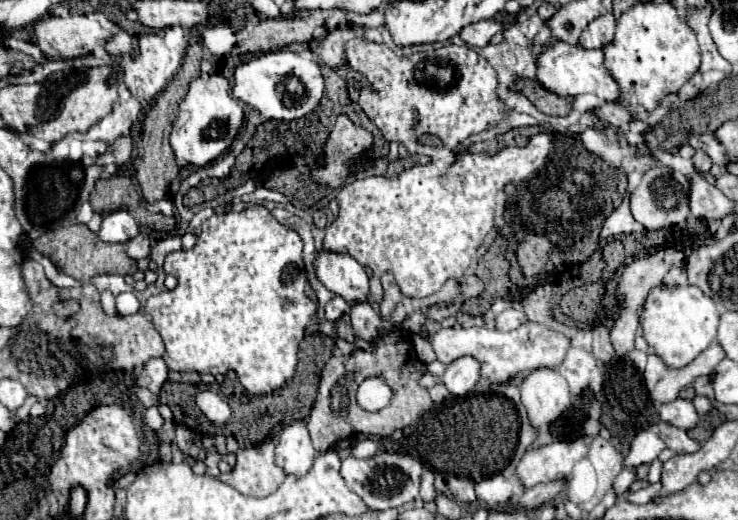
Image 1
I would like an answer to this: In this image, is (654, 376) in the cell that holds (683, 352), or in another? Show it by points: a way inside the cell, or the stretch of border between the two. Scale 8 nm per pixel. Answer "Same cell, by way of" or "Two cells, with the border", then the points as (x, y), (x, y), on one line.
Two cells, with the border (650, 351), (659, 358), (662, 358), (665, 364), (679, 369), (696, 361), (716, 341)

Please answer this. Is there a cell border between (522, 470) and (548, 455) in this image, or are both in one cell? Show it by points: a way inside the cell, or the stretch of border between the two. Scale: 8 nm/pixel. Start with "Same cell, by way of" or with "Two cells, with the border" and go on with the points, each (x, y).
Same cell, by way of (535, 462)

